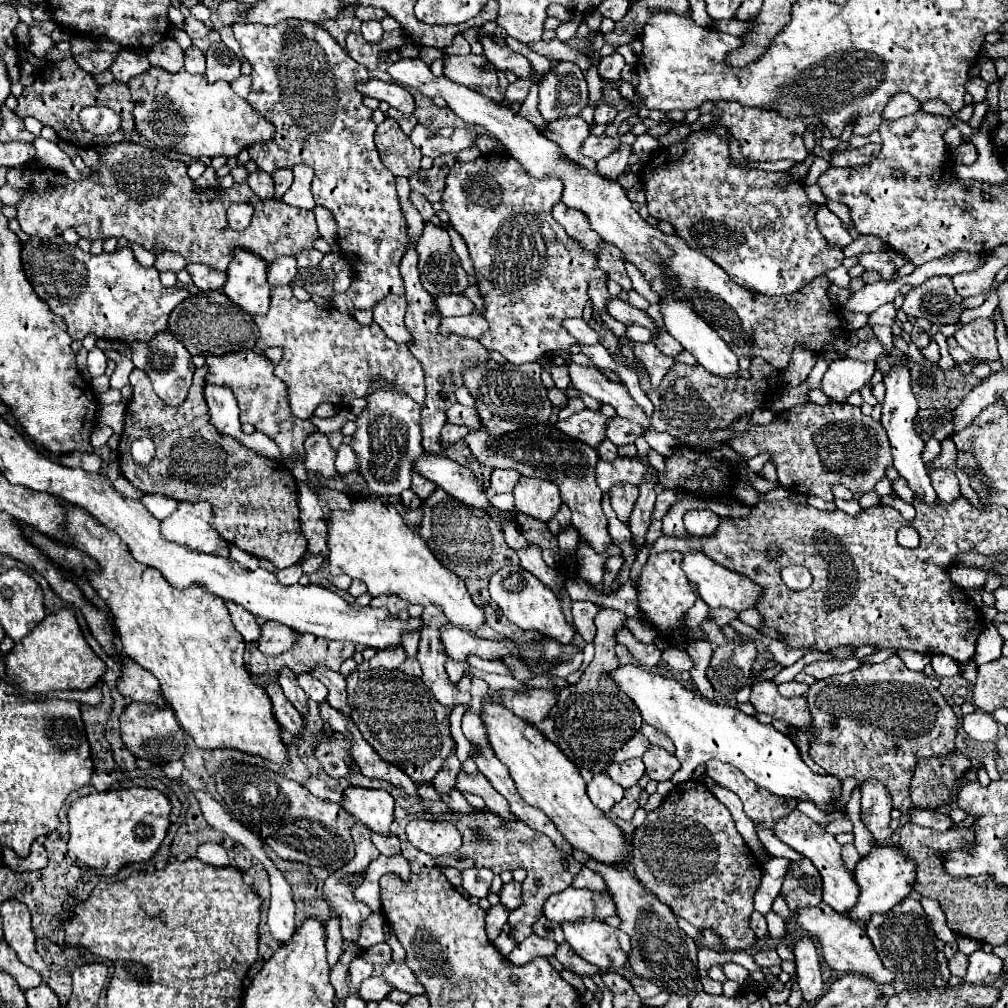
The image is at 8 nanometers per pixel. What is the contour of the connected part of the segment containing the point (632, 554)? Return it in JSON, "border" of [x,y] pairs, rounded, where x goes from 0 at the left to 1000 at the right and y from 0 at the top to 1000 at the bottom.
{"border":[[[603,488],[598,490],[597,505],[600,507],[600,513],[602,513],[602,519],[604,519],[604,523],[602,523],[602,525],[604,525],[604,531],[606,531],[608,539],[612,539],[612,541],[616,543],[618,555],[620,555],[616,566],[610,570],[610,576],[608,576],[608,580],[606,580],[606,586],[610,586],[610,584],[614,584],[618,578],[624,576],[624,566],[626,566],[630,555],[632,555],[632,545],[630,545],[630,539],[628,539],[628,531],[626,531],[626,527],[624,527],[624,521],[612,515],[612,511],[608,503],[606,503]]]}

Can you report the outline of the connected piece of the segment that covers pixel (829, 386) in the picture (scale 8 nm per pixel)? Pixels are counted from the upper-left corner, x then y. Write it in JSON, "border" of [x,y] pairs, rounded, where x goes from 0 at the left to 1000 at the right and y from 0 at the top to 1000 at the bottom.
{"border":[[[830,356],[822,362],[816,372],[814,386],[824,398],[838,400],[840,394],[862,380],[868,368],[868,360],[862,358],[848,358],[848,356]]]}

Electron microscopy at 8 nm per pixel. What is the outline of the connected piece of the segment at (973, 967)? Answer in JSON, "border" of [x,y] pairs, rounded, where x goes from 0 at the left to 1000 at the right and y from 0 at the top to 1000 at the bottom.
{"border":[[[971,941],[965,947],[961,947],[959,951],[961,951],[961,959],[959,959],[957,975],[961,975],[961,977],[987,977],[989,971],[993,969],[995,953],[989,947],[977,945]]]}

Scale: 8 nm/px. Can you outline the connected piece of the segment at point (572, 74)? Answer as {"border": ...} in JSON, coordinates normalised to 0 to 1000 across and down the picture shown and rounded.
{"border":[[[553,63],[535,82],[535,110],[543,122],[574,114],[582,100],[582,80],[570,63]]]}

